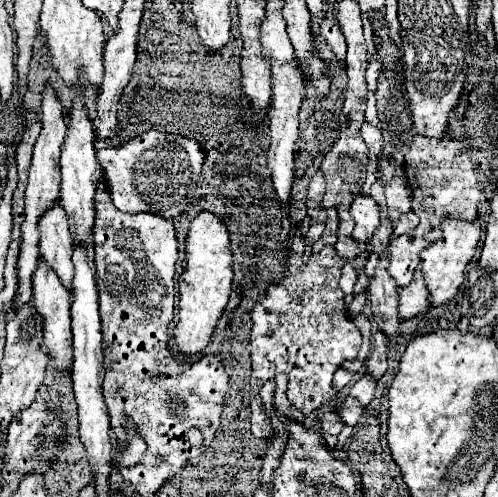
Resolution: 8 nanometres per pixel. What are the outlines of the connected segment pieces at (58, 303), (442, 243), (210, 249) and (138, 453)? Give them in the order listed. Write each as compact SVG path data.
M40 260L38 270L34 274L34 308L44 318L44 338L42 338L42 350L50 354L52 366L58 372L70 372L72 370L72 330L70 330L70 292L62 286L58 276L46 268L46 262Z
M446 218L446 222L442 224L442 238L422 250L420 258L422 258L426 284L428 284L428 290L430 290L430 296L432 296L432 300L430 300L432 306L446 304L456 296L458 288L464 282L464 270L476 254L480 232L482 232L482 228L480 228L478 218L470 220L470 222L456 220L456 218Z
M198 212L188 228L186 238L186 266L184 272L178 278L178 290L180 290L180 310L178 310L178 326L174 330L176 344L182 354L190 356L200 350L204 350L210 342L212 330L228 304L230 290L232 290L232 250L230 250L230 238L228 230L214 216L212 212Z
M136 434L130 436L130 444L128 448L120 454L120 452L114 452L114 468L116 466L132 466L132 464L138 464L138 460L144 456L144 450L146 450L146 444L142 442L142 438L138 438Z

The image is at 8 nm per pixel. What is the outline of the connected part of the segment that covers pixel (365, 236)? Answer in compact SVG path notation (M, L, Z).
M356 196L350 208L352 218L356 220L356 228L352 232L352 238L358 244L366 244L374 230L380 224L380 214L378 214L378 204L370 196Z

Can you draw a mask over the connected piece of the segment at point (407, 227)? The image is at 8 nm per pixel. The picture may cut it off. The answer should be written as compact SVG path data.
M408 212L408 214L402 214L396 228L394 228L394 236L402 236L406 232L410 232L412 228L418 226L418 216L414 212Z

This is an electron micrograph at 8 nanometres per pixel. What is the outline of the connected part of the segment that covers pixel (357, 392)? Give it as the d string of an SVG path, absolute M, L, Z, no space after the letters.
M364 374L352 388L350 388L350 396L356 398L360 402L360 406L368 406L370 400L374 398L374 390L376 390L376 380L372 380L368 374Z

